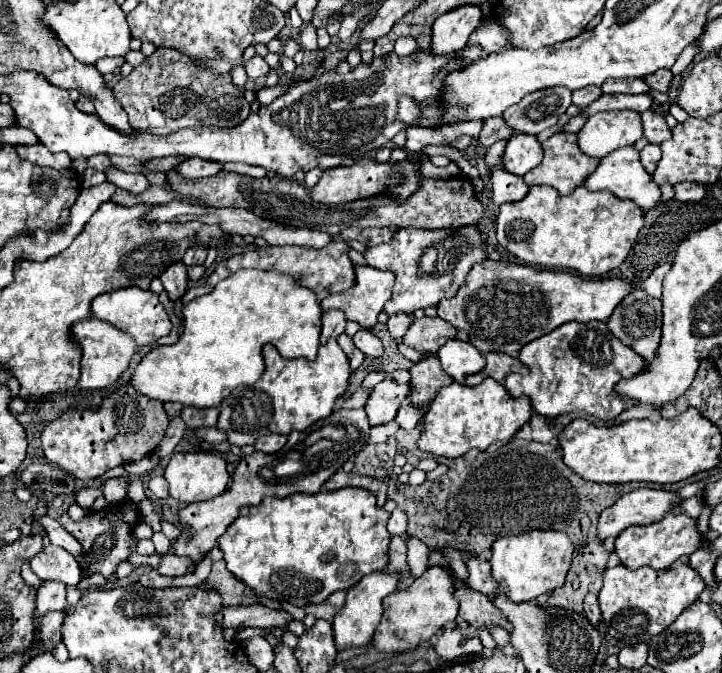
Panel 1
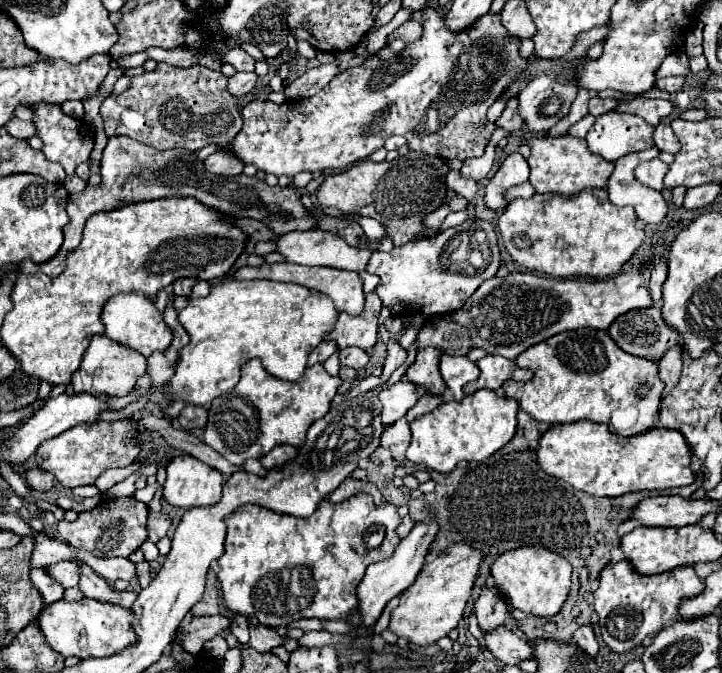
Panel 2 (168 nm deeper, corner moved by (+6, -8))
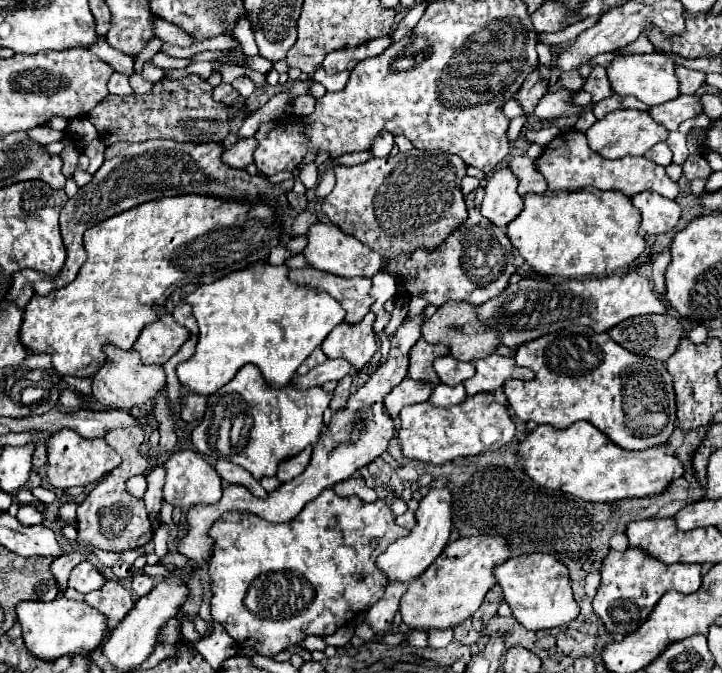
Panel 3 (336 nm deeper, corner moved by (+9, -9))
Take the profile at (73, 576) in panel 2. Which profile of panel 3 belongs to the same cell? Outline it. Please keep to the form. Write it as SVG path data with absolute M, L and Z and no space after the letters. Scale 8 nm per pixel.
M82 561L80 565L76 565L76 569L72 569L70 579L68 579L68 587L80 593L100 589L100 585L104 585L104 577L88 561Z

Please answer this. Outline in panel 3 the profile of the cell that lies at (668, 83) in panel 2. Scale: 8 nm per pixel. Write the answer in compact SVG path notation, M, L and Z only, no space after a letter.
M676 67L676 77L678 77L678 89L680 95L694 95L698 91L698 87L704 85L704 73L700 71L692 71L686 67Z

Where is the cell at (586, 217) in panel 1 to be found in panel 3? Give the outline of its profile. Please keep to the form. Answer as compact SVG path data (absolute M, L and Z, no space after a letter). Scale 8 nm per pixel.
M584 187L580 191L526 193L522 213L506 231L512 245L534 271L578 279L584 275L602 277L632 263L646 247L638 227L640 211L626 195Z

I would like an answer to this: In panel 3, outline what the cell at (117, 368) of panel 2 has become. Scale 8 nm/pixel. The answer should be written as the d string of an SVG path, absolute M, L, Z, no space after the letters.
M104 345L106 363L92 377L92 395L106 409L132 409L146 403L154 393L166 385L166 375L160 365L144 365L134 351L122 351L114 345Z

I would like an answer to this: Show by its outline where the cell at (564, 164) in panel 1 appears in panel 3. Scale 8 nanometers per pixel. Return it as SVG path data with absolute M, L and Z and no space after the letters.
M566 131L554 137L536 159L536 169L548 183L552 191L576 191L582 187L596 187L606 191L620 191L624 195L640 193L640 191L656 191L662 197L676 199L678 185L666 175L662 165L656 165L644 157L624 157L624 159L604 159L598 153L592 153L588 147L586 135L580 131Z

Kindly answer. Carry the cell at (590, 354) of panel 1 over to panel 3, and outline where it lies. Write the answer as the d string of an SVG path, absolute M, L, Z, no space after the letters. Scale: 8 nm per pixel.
M572 325L520 345L514 359L520 367L530 367L536 373L532 381L504 383L508 405L524 423L548 423L564 429L584 419L630 451L666 443L676 427L676 401L666 365L622 349L608 333Z

